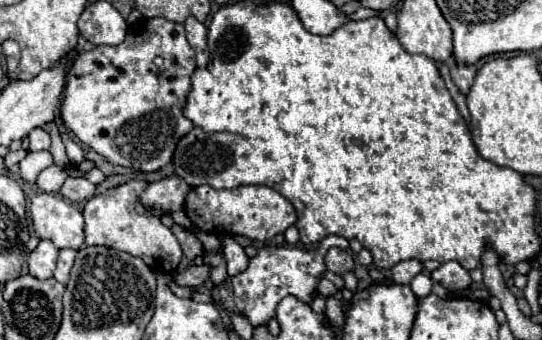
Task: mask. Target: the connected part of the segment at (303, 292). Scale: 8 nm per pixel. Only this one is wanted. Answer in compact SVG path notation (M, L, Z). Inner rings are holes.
M327 236L317 248L299 248L299 246L263 246L259 252L249 258L249 266L245 272L231 280L235 292L235 304L239 312L253 324L267 324L269 318L275 316L275 308L281 298L293 294L301 302L311 304L311 294L317 290L317 280L323 276L323 254L331 248L339 246L343 250L349 248L349 240L343 236Z

